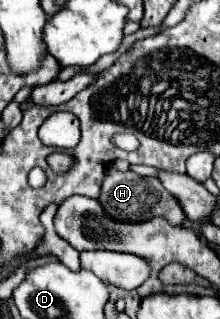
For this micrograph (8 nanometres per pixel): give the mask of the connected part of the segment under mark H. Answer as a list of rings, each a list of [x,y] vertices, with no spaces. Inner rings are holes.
[[[108,170],[102,182],[102,194],[100,194],[100,204],[104,210],[118,220],[128,220],[128,222],[142,222],[154,216],[166,218],[170,224],[182,224],[186,220],[184,210],[180,208],[178,200],[160,184],[158,178],[142,178],[134,172],[118,172],[118,170]]]

